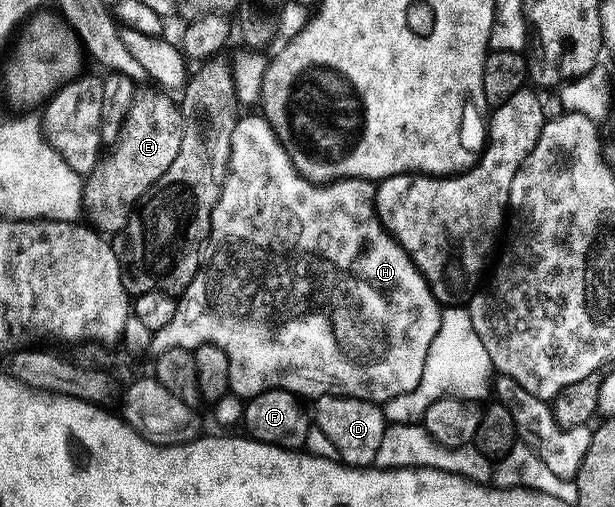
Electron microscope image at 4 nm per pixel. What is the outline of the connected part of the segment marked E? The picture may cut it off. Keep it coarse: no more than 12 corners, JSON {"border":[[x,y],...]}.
{"border":[[140,91],[111,154],[83,181],[83,212],[122,233],[181,150],[181,112]]}

